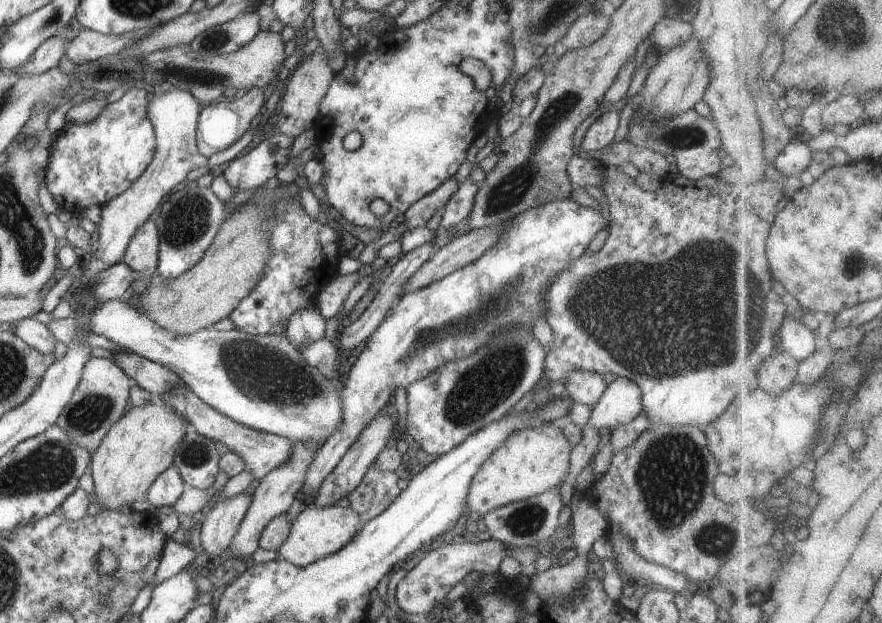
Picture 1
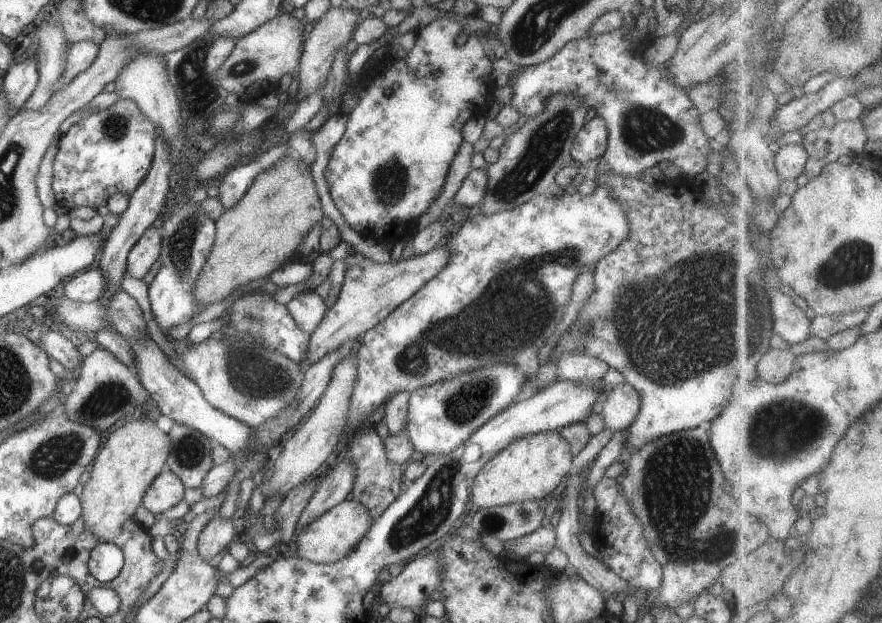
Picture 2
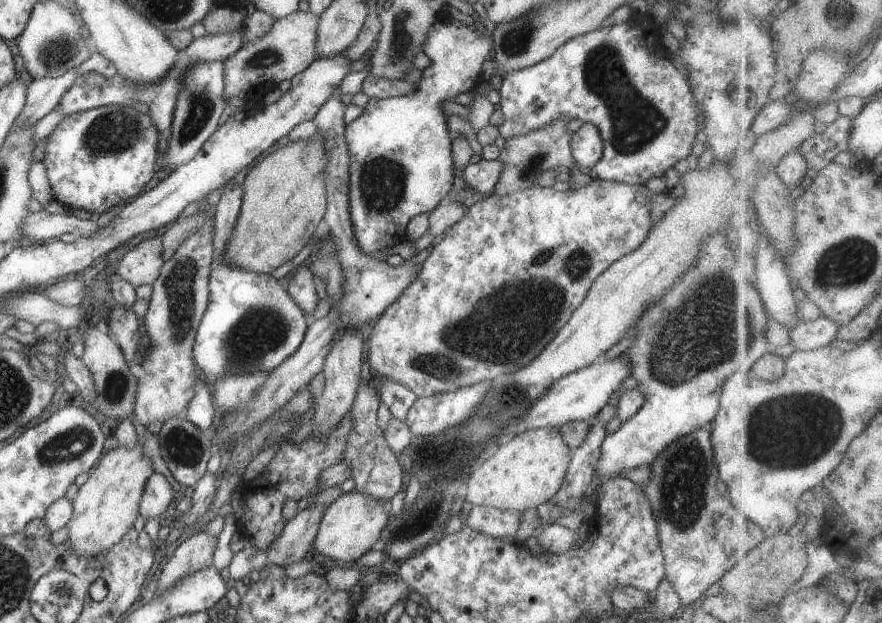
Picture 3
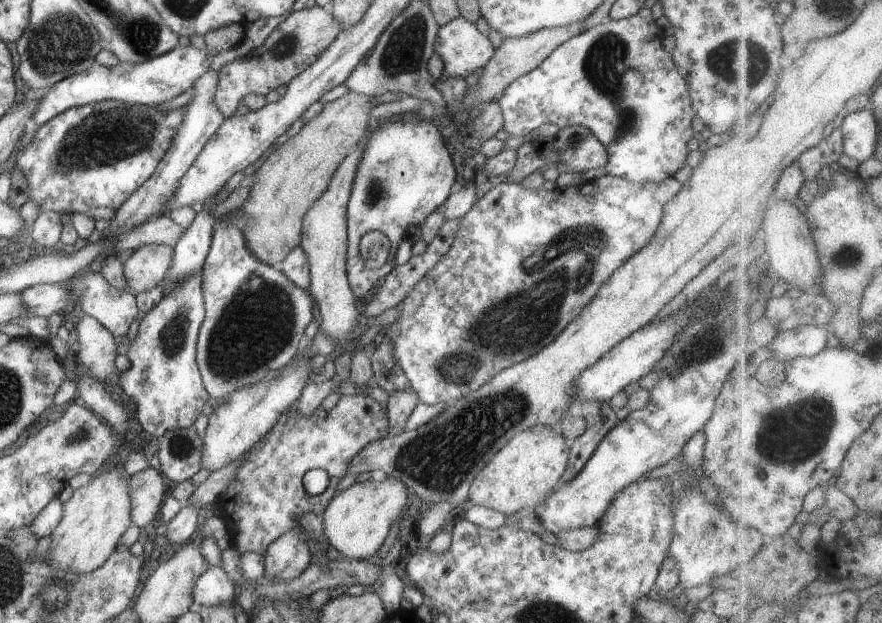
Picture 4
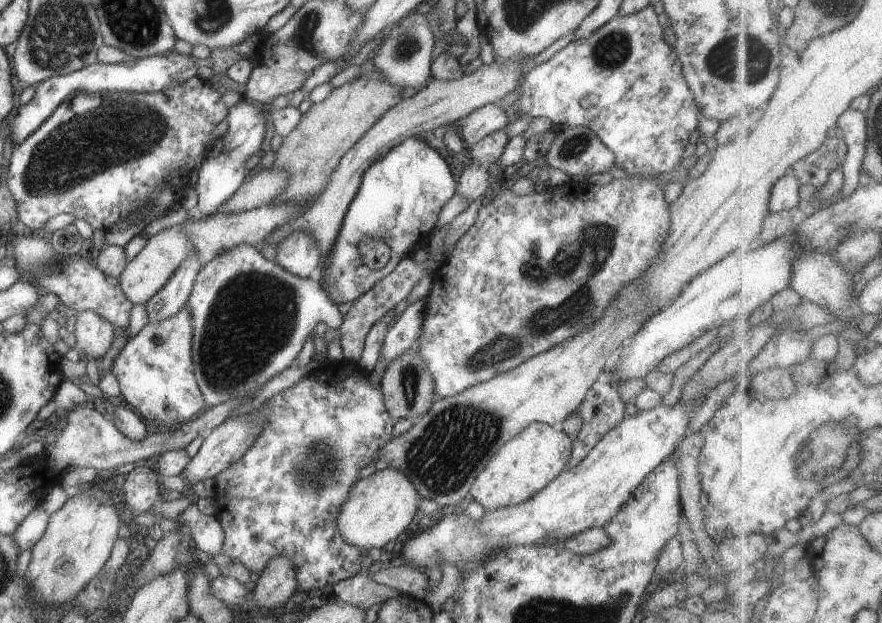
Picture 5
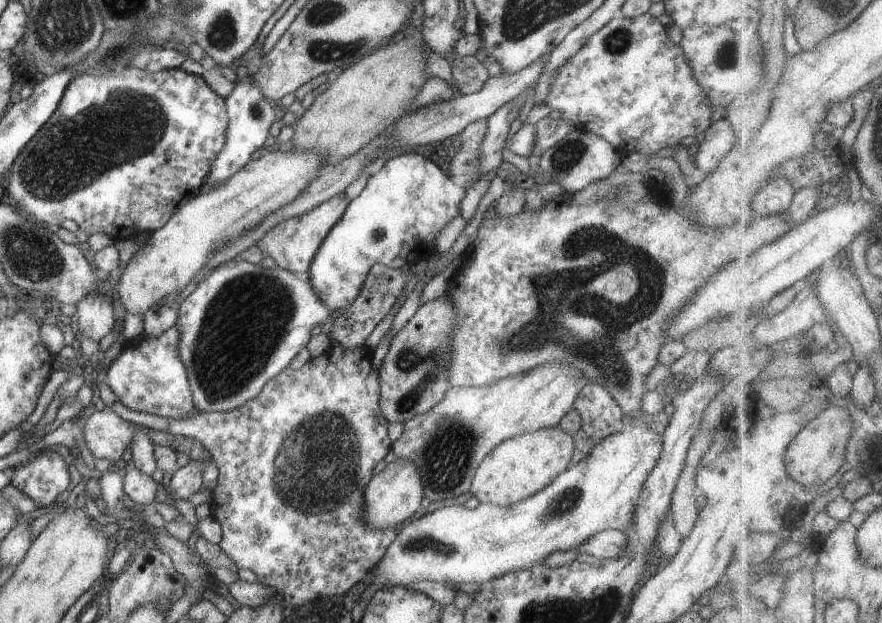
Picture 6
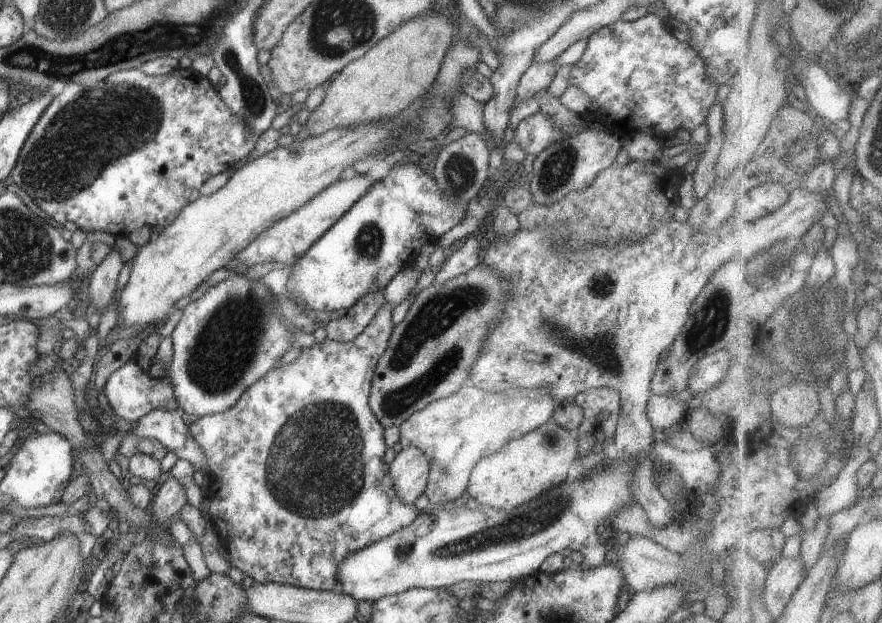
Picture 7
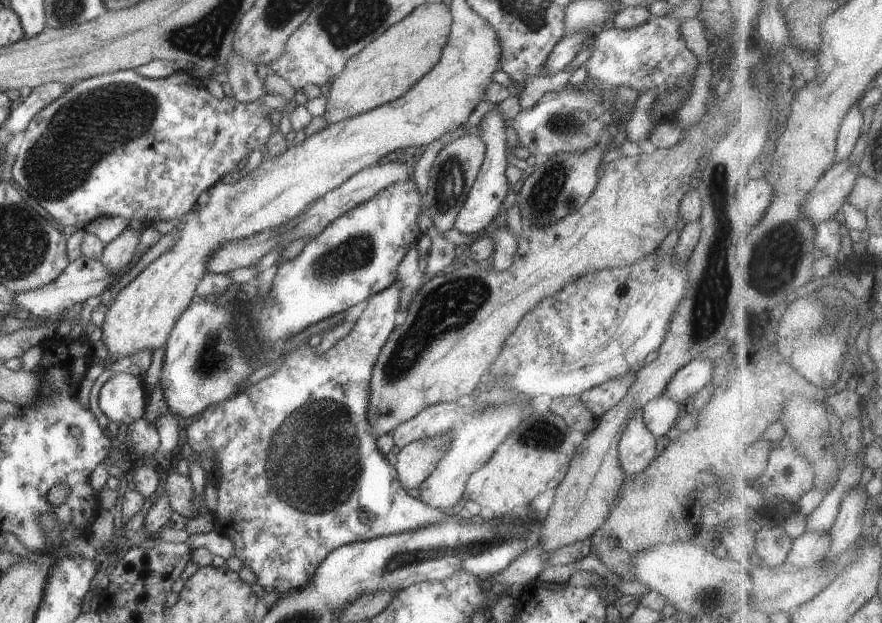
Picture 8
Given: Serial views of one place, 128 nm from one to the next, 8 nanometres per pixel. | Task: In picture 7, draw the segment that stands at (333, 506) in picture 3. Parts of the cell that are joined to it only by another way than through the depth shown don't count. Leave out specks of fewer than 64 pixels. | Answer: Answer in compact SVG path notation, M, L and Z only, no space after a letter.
M406 447L395 456L388 467L395 491L403 503L414 505L430 482L429 458L416 447Z

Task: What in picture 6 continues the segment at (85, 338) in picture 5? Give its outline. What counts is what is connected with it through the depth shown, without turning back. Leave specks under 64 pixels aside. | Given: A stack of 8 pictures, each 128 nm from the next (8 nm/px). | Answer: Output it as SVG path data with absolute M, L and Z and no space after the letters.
M90 293L71 311L74 324L88 338L100 341L114 328L116 314L112 301L102 293Z

